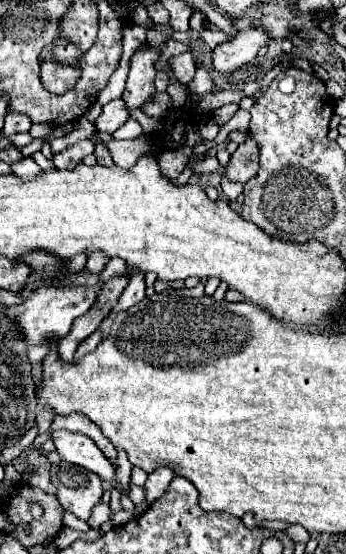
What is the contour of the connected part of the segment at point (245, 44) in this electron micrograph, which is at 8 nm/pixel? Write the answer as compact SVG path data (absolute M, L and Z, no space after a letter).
M251 26L245 32L237 34L231 42L213 48L213 66L221 74L231 74L241 66L253 62L259 48L267 46L269 42L271 38L267 36L265 30L261 30L259 26L257 28Z

